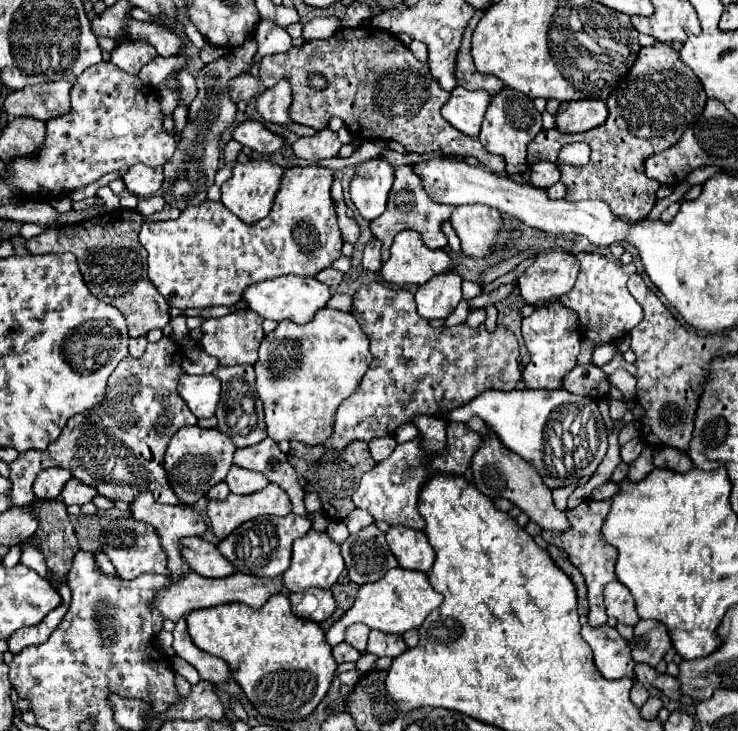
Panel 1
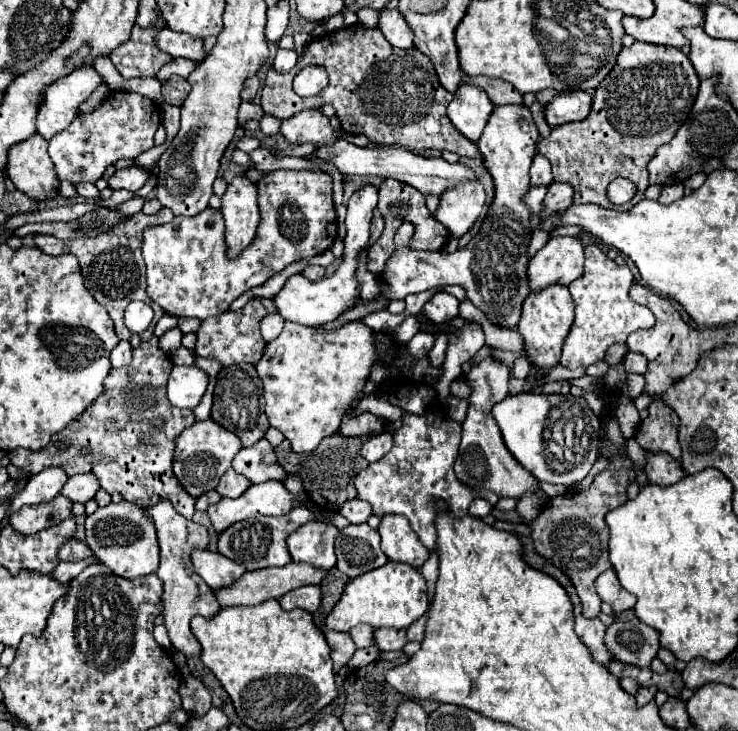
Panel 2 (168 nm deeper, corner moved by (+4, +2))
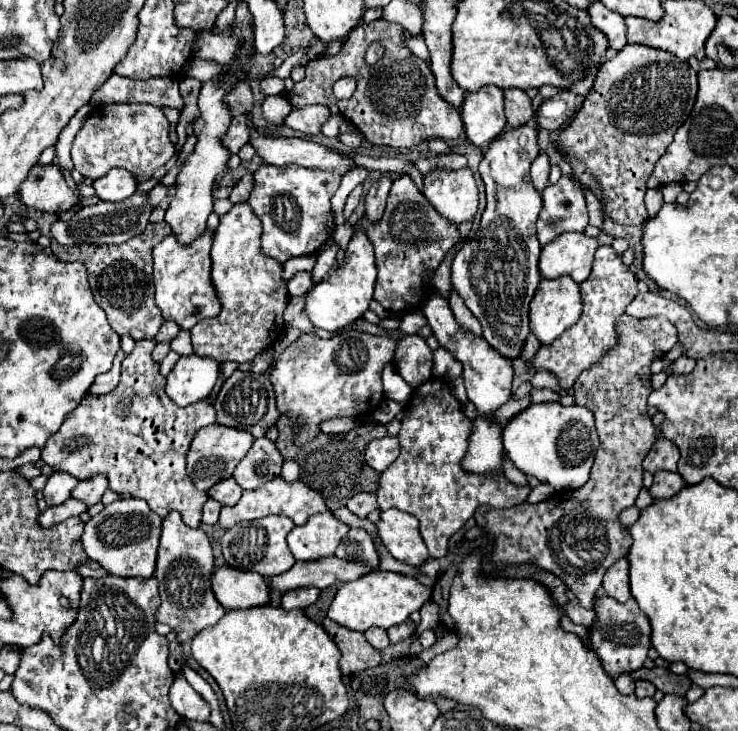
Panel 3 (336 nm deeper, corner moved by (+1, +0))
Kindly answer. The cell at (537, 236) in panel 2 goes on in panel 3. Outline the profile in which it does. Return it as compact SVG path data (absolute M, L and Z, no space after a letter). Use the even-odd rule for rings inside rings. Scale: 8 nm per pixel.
M562 175L556 185L548 185L542 191L544 207L538 217L538 241L548 245L558 235L568 231L584 231L588 225L588 209L580 185Z

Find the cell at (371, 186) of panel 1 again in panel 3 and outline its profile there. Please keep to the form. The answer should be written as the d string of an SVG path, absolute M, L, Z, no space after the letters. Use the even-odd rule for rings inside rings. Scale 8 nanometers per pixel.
M358 227L348 243L342 265L334 273L330 273L324 281L320 281L316 287L306 291L304 315L308 315L308 319L314 323L314 327L334 333L334 331L342 329L346 323L364 315L364 311L368 309L368 305L372 301L374 281L376 281L374 247L372 247L372 241L368 239L368 235Z

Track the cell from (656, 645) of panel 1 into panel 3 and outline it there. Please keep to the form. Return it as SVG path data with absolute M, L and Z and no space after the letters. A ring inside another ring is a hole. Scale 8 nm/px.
M602 597L602 599L596 599L594 611L598 619L596 619L596 625L592 625L590 629L590 641L592 641L590 647L600 657L606 673L616 677L622 673L638 671L648 657L648 649L652 647L652 641L650 641L652 629L650 629L648 617L638 609L634 599L626 603L618 603L612 597Z

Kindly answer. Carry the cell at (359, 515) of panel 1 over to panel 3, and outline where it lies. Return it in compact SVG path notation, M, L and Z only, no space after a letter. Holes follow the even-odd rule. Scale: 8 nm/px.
M358 493L358 495L354 495L354 497L348 501L346 507L348 507L352 513L356 513L360 519L366 519L370 511L378 509L378 505L376 505L376 495L374 495L374 493Z

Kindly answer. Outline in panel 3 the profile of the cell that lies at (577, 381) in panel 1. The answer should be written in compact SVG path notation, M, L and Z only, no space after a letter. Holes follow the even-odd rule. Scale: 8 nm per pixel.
M548 389L532 391L532 403L548 403L548 401L560 401L560 393Z

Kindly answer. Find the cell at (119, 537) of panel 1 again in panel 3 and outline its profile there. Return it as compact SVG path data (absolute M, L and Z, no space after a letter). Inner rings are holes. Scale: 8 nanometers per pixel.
M118 499L94 515L84 529L82 545L90 559L98 561L110 575L152 577L156 571L156 551L160 539L160 517L150 511L144 499Z

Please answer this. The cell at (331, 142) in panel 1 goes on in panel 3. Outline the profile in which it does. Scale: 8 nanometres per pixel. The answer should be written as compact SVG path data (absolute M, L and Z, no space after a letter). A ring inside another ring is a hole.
M308 105L306 109L294 109L284 119L284 125L294 129L294 131L302 131L306 135L320 135L322 125L328 121L328 117L330 117L328 107L324 107L324 105Z

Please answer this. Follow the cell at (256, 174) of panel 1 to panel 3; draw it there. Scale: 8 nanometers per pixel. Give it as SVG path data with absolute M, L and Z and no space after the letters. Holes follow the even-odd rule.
M236 203L222 215L212 245L212 283L220 295L222 313L216 319L201 320L190 329L192 347L198 355L212 357L218 363L246 363L268 349L282 331L288 291L280 279L282 265L260 251L260 235L262 223L248 203Z

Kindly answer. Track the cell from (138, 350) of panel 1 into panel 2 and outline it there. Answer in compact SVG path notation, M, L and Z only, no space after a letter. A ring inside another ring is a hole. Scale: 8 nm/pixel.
M121 341L113 351L111 351L111 367L119 369L131 363L131 345L129 341Z

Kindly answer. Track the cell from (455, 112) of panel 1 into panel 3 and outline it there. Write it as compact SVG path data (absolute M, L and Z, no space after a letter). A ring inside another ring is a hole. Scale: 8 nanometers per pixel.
M482 87L474 93L466 93L460 115L466 137L474 145L490 143L506 129L502 89Z

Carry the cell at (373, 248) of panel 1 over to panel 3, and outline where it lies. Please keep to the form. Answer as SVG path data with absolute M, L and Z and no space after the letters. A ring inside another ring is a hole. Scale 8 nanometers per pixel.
M382 175L378 181L374 181L374 185L370 187L370 191L366 195L366 217L372 223L378 223L382 219L390 185L392 185L392 181L386 175Z

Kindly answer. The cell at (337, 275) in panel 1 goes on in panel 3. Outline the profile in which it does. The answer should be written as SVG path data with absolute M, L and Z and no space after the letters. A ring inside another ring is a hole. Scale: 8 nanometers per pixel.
M296 273L290 281L288 281L288 293L292 297L300 297L304 295L308 289L314 287L314 281L312 281L312 275L310 273Z

